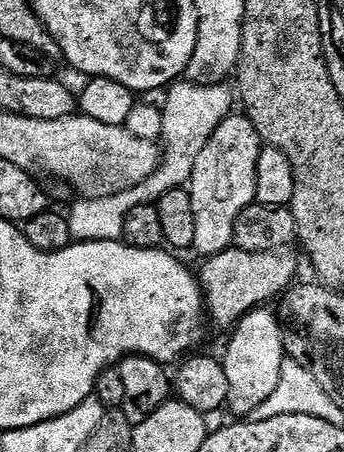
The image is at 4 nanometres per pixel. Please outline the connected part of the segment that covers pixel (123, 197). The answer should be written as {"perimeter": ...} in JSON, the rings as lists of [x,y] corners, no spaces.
{"perimeter":[[[178,81],[168,88],[169,108],[164,108],[165,124],[161,130],[160,142],[163,147],[163,162],[147,181],[135,185],[135,189],[127,189],[123,193],[115,193],[106,199],[78,198],[67,210],[70,233],[74,240],[83,243],[95,241],[117,241],[124,236],[127,217],[136,207],[147,207],[156,204],[163,193],[176,187],[185,187],[191,173],[195,169],[195,161],[213,136],[213,131],[222,119],[226,118],[227,110],[221,104],[221,87],[213,83],[210,87],[200,87],[197,83]]]}

